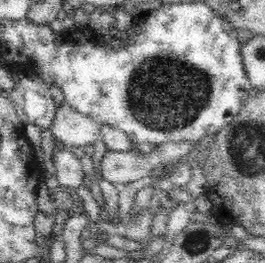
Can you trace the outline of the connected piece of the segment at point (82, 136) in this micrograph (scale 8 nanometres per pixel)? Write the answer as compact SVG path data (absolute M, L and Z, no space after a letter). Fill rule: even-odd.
M64 103L56 105L55 120L51 125L52 136L66 147L83 148L103 140L101 126L93 118L78 114L78 111Z

